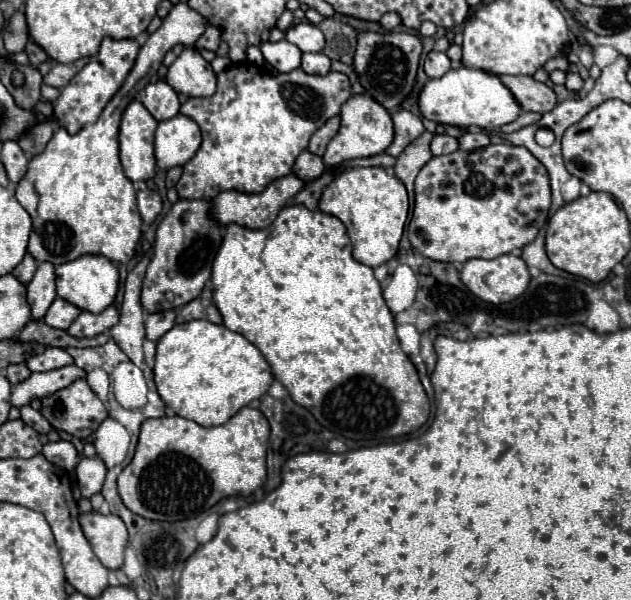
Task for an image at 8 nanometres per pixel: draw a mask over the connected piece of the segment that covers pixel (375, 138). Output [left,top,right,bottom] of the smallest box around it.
[323,94,393,166]

